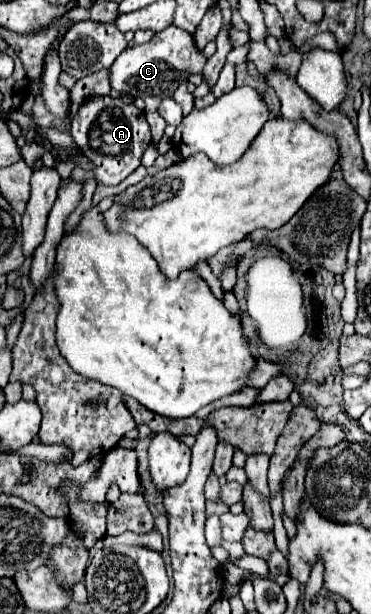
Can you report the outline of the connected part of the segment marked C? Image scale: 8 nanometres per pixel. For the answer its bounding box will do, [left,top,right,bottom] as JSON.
[110,26,206,114]

